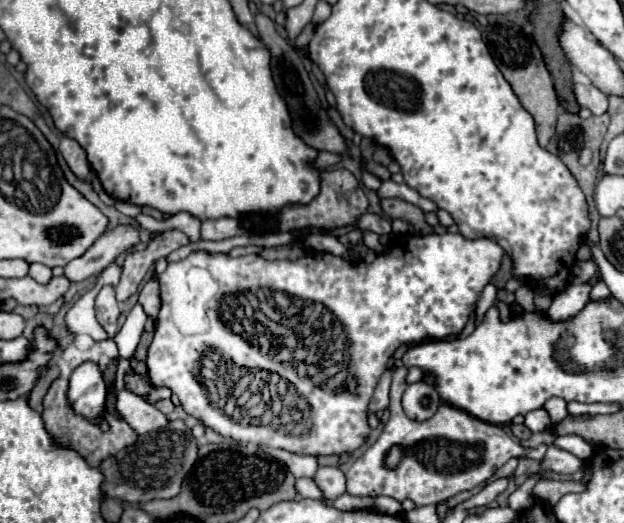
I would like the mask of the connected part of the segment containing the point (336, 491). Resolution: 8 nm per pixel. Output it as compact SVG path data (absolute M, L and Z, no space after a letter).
M332 466L318 468L318 472L314 474L314 480L328 500L336 500L346 492L346 478L342 476L340 468L332 468Z

